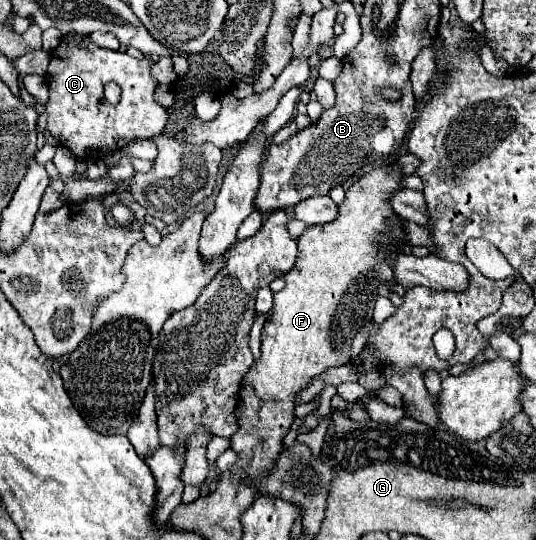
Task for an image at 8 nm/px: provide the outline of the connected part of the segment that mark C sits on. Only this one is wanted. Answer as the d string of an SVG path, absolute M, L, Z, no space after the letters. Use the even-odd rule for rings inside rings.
M77 34L63 36L61 44L53 50L55 58L51 58L45 76L49 84L49 102L45 104L47 130L59 144L71 150L77 160L89 162L121 150L131 140L149 140L161 134L169 114L155 102L159 82L151 76L153 60L135 60L127 53L101 48L89 36L81 36L81 42L77 38ZM107 82L121 86L121 102L115 106L103 96Z

